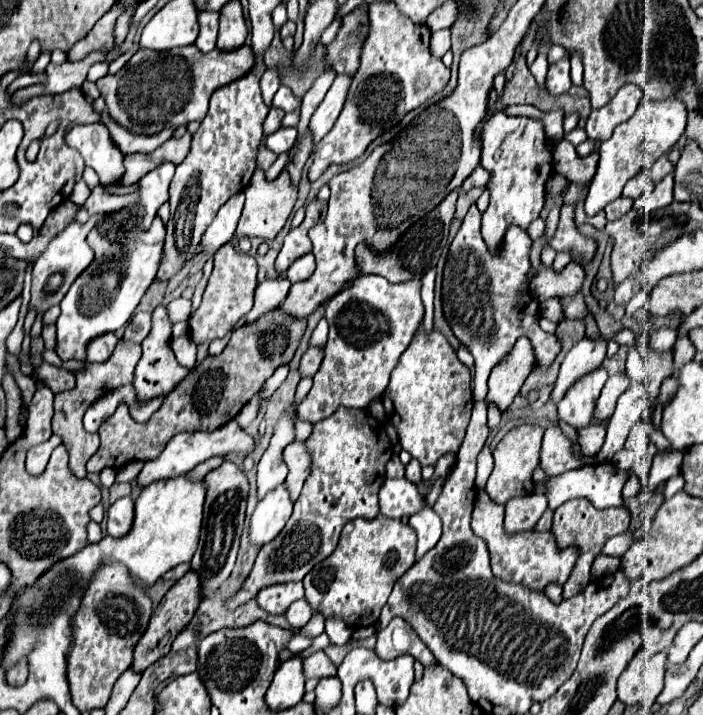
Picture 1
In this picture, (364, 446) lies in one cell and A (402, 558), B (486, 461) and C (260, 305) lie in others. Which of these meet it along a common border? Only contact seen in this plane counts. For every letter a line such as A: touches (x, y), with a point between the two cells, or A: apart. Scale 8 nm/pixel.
A: touches (338, 541)
B: apart
C: apart

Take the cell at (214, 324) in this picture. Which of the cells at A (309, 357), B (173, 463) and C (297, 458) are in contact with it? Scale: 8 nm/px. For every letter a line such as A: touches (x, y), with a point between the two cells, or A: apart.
A: apart
B: apart
C: apart

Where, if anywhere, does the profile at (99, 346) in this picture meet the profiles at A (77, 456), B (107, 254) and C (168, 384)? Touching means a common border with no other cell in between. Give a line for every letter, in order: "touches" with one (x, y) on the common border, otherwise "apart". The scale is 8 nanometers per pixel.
A: touches (106, 360)
B: touches (92, 340)
C: apart

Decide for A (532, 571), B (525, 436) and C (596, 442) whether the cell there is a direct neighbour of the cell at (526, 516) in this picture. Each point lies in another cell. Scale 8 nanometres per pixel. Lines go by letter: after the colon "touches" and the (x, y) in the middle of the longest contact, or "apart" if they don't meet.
A: touches (509, 531)
B: touches (519, 497)
C: apart

